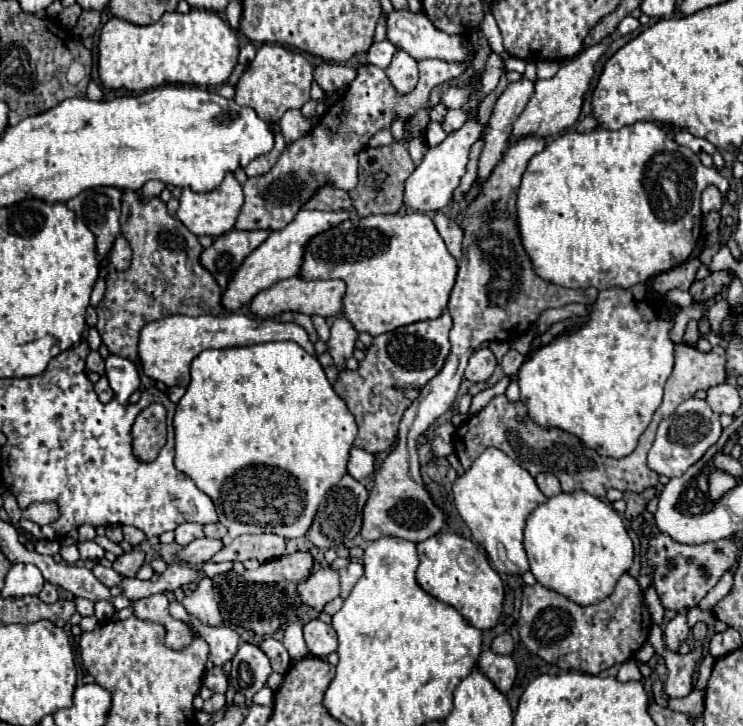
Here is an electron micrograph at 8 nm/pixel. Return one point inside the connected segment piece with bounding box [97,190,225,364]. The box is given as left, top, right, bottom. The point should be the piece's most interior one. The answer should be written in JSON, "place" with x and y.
{"place":[166,277]}

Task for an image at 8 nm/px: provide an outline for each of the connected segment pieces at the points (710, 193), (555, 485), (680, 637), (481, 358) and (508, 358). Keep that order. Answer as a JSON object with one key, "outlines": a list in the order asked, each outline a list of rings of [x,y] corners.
{"outlines":[[[[707,186],[703,190],[703,196],[701,196],[701,212],[707,214],[711,210],[721,210],[723,202],[721,202],[721,192],[717,190],[717,186]]],[[[537,474],[537,476],[535,476],[535,482],[537,482],[539,490],[541,490],[547,498],[551,498],[551,496],[555,496],[555,494],[561,492],[559,480],[557,480],[553,474]]],[[[677,614],[677,616],[665,626],[665,632],[663,632],[665,646],[667,646],[671,652],[679,652],[679,646],[681,646],[681,642],[687,640],[687,636],[689,636],[689,626],[687,626],[685,614]]],[[[485,346],[481,350],[477,350],[471,358],[469,358],[469,366],[465,370],[465,378],[469,382],[485,382],[493,370],[497,366],[497,360],[495,360],[495,354]]],[[[509,350],[509,352],[501,358],[501,370],[503,370],[503,374],[505,374],[505,376],[515,376],[517,370],[519,370],[519,366],[523,364],[523,360],[525,360],[523,354],[519,354],[517,350]]]]}

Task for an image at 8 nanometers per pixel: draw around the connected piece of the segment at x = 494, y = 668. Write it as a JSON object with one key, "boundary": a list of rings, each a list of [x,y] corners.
{"boundary":[[[483,650],[479,668],[503,694],[507,694],[509,688],[513,686],[517,666],[511,656],[499,656],[499,654],[493,654],[491,650]]]}

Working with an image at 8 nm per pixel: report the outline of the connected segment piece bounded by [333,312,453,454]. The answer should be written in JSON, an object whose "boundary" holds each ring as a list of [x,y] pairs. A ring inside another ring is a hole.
{"boundary":[[[445,312],[437,320],[415,322],[393,332],[375,336],[373,344],[365,350],[365,358],[359,362],[359,368],[339,372],[333,388],[347,402],[347,408],[357,420],[359,434],[353,442],[355,448],[379,454],[395,446],[401,414],[409,408],[411,402],[403,392],[425,386],[441,372],[441,366],[449,356],[451,328],[453,320]]]}

